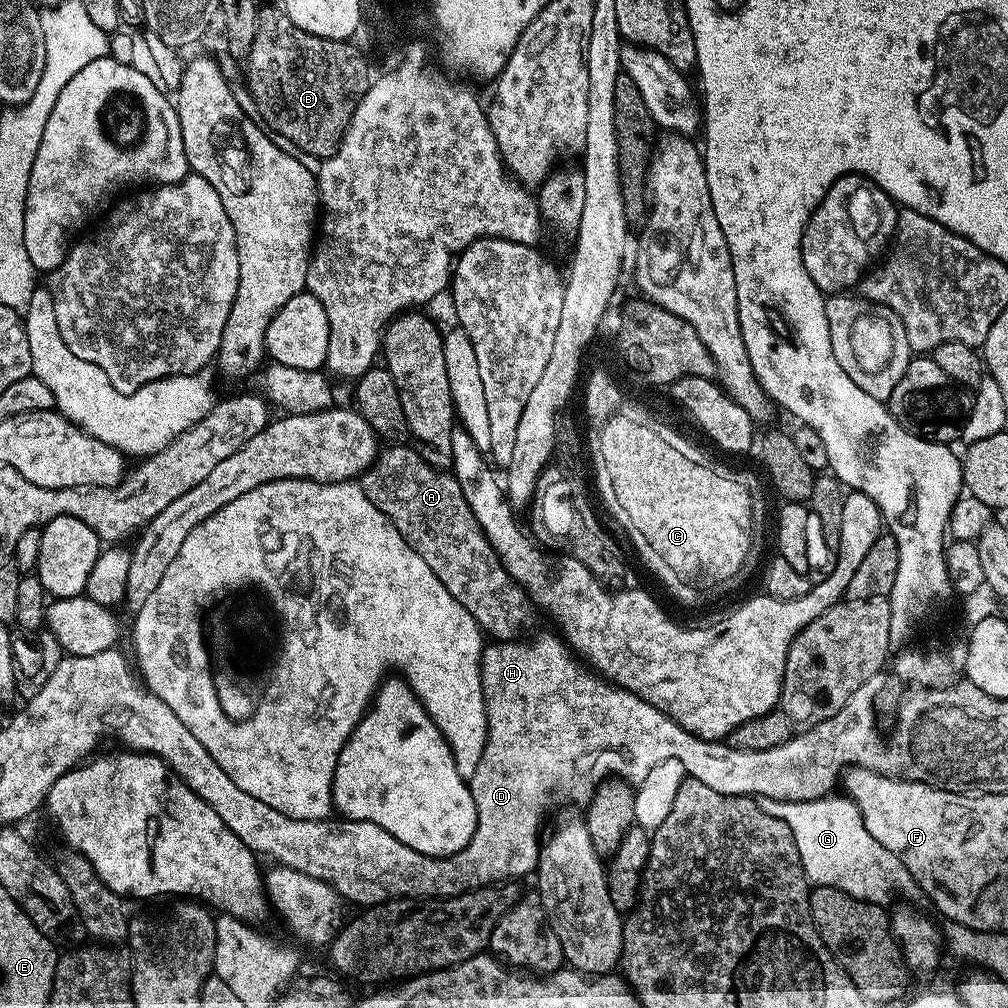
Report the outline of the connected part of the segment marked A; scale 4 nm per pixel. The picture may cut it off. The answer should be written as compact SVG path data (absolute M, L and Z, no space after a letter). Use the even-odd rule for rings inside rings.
M393 444L385 447L385 449L385 452L383 449L383 451L377 455L374 463L369 466L366 471L364 471L363 476L359 477L358 487L364 491L366 498L370 498L370 502L377 508L378 511L380 511L381 517L383 517L387 523L389 520L389 522L396 527L397 534L400 535L401 538L404 539L414 551L416 551L415 555L419 557L419 559L425 560L425 562L431 566L434 570L434 574L438 579L440 579L440 584L442 586L446 586L446 590L459 602L460 605L462 605L462 607L465 608L466 611L468 611L469 614L475 618L476 623L480 625L481 629L483 629L487 635L489 632L489 634L492 635L492 638L499 638L501 641L513 639L513 637L520 634L520 631L522 631L523 628L531 622L534 605L532 601L528 599L528 593L525 592L515 580L510 578L510 574L502 566L502 562L498 558L496 551L488 545L486 534L478 526L478 522L474 518L474 514L470 510L470 506L462 494L462 486L458 486L456 477L452 475L451 471L431 468L429 464L426 463L426 461L423 460L416 452L415 447L405 446L403 444Z

